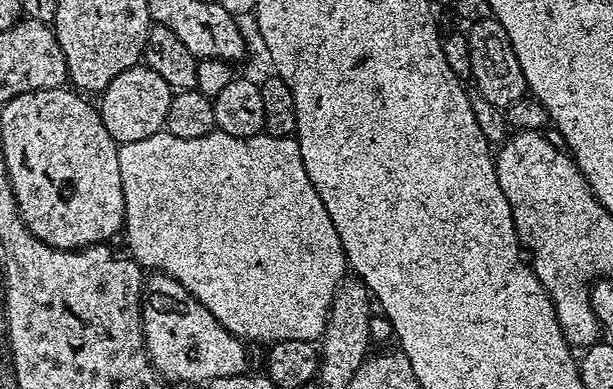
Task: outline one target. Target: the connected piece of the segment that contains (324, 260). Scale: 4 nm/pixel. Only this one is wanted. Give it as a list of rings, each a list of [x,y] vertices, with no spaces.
[[[162,130],[151,138],[139,138],[139,142],[120,145],[117,153],[125,203],[123,237],[125,236],[126,242],[129,243],[128,255],[136,260],[142,269],[175,278],[179,286],[188,290],[190,296],[196,298],[211,312],[219,326],[223,326],[232,336],[238,336],[243,342],[254,340],[257,344],[272,346],[280,344],[283,340],[320,341],[329,317],[329,308],[333,304],[333,295],[336,294],[341,281],[346,279],[347,265],[343,242],[339,242],[335,222],[331,222],[331,214],[327,214],[323,198],[319,198],[315,186],[311,186],[311,178],[307,178],[301,151],[293,136],[262,134],[235,138],[231,134],[215,130],[203,138],[175,138],[170,132]]]

